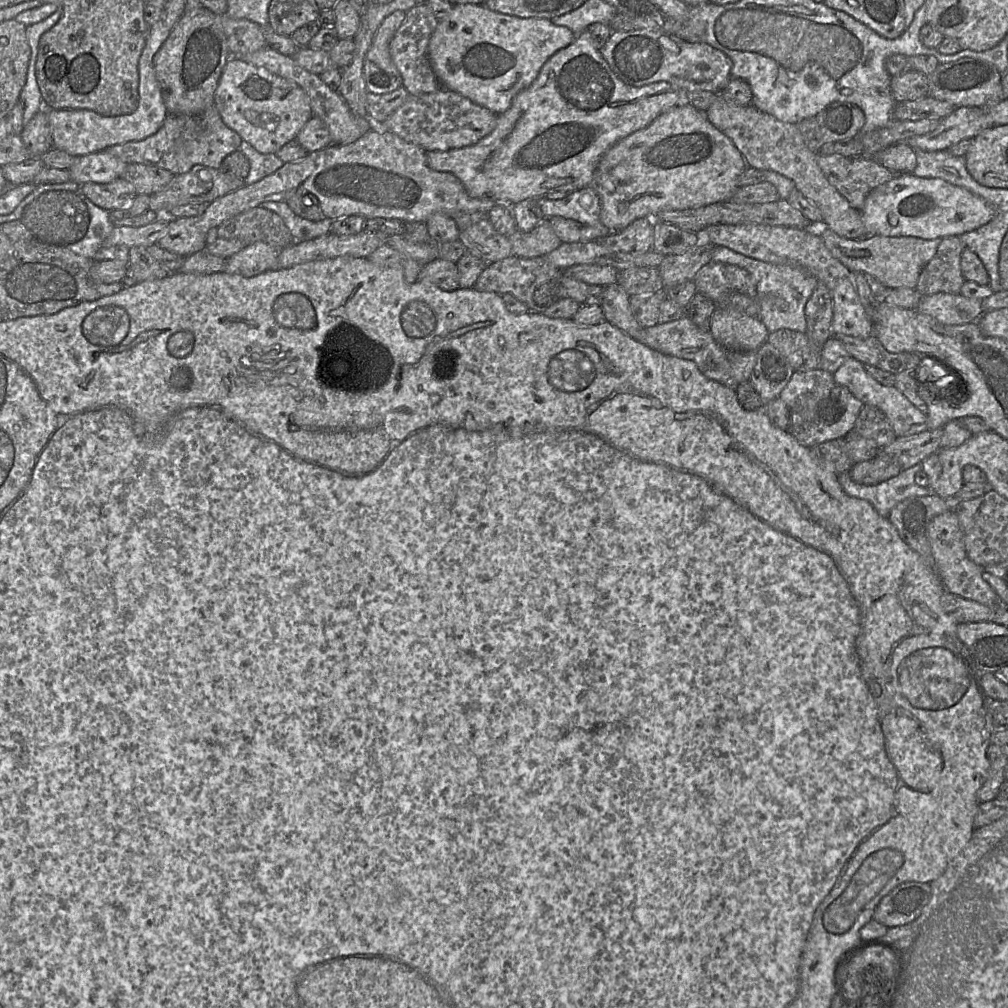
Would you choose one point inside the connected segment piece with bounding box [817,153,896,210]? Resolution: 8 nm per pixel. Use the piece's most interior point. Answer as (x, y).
(854, 178)

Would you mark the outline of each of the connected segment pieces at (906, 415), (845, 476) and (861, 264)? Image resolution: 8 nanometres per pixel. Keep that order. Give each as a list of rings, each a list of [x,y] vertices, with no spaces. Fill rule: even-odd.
[[[848,358],[836,372],[833,373],[837,384],[845,386],[859,399],[863,405],[879,408],[889,419],[896,437],[909,436],[927,430],[927,415],[917,409],[894,385],[884,386],[872,378],[859,360]]]
[[[919,462],[876,485],[854,482],[849,471],[839,474],[838,481],[847,495],[868,501],[880,516],[888,518],[890,511],[903,500],[935,494],[928,486],[915,483],[915,475],[921,470],[922,463]]]
[[[822,224],[812,228],[818,230],[825,247],[851,272],[874,276],[888,289],[915,289],[923,268],[936,254],[941,239],[925,240],[918,237],[887,237],[874,235],[865,240],[843,238]]]

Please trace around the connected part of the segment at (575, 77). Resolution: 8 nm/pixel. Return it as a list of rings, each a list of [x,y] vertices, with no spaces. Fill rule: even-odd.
[[[585,30],[576,35],[569,46],[546,61],[532,84],[514,97],[508,110],[498,115],[496,126],[490,134],[471,146],[428,151],[427,164],[432,170],[455,175],[470,197],[510,206],[529,198],[543,198],[556,191],[570,193],[591,186],[599,162],[614,144],[647,127],[659,115],[683,100],[683,93],[665,81],[640,87],[623,82],[610,69]]]

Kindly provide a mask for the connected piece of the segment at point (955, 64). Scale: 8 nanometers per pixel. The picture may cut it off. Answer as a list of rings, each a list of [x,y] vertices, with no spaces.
[[[964,57],[959,60],[940,64],[933,73],[927,75],[929,84],[928,96],[959,107],[987,108],[1005,99],[1002,87],[1003,74],[992,64]]]

